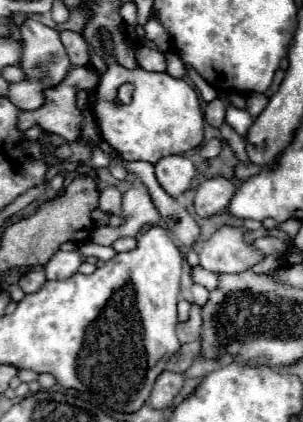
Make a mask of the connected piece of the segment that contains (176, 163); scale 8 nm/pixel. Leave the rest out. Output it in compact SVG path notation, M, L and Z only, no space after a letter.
M174 154L166 156L156 164L156 178L172 198L178 198L186 190L190 190L192 180L196 178L196 168L190 162L190 158Z

